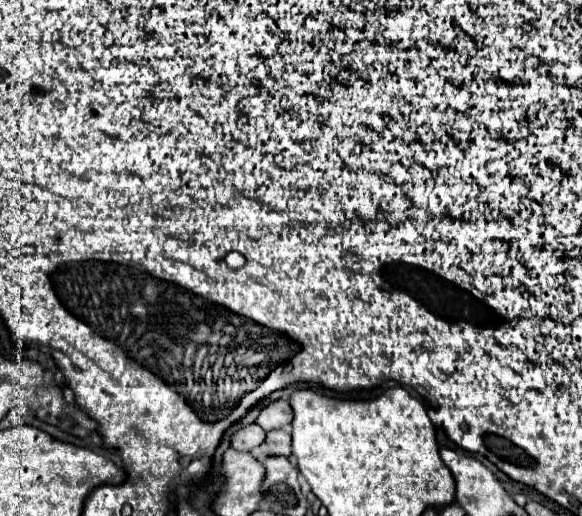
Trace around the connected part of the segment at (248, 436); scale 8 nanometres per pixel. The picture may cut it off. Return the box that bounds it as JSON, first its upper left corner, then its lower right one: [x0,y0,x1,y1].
[232,425,266,451]

